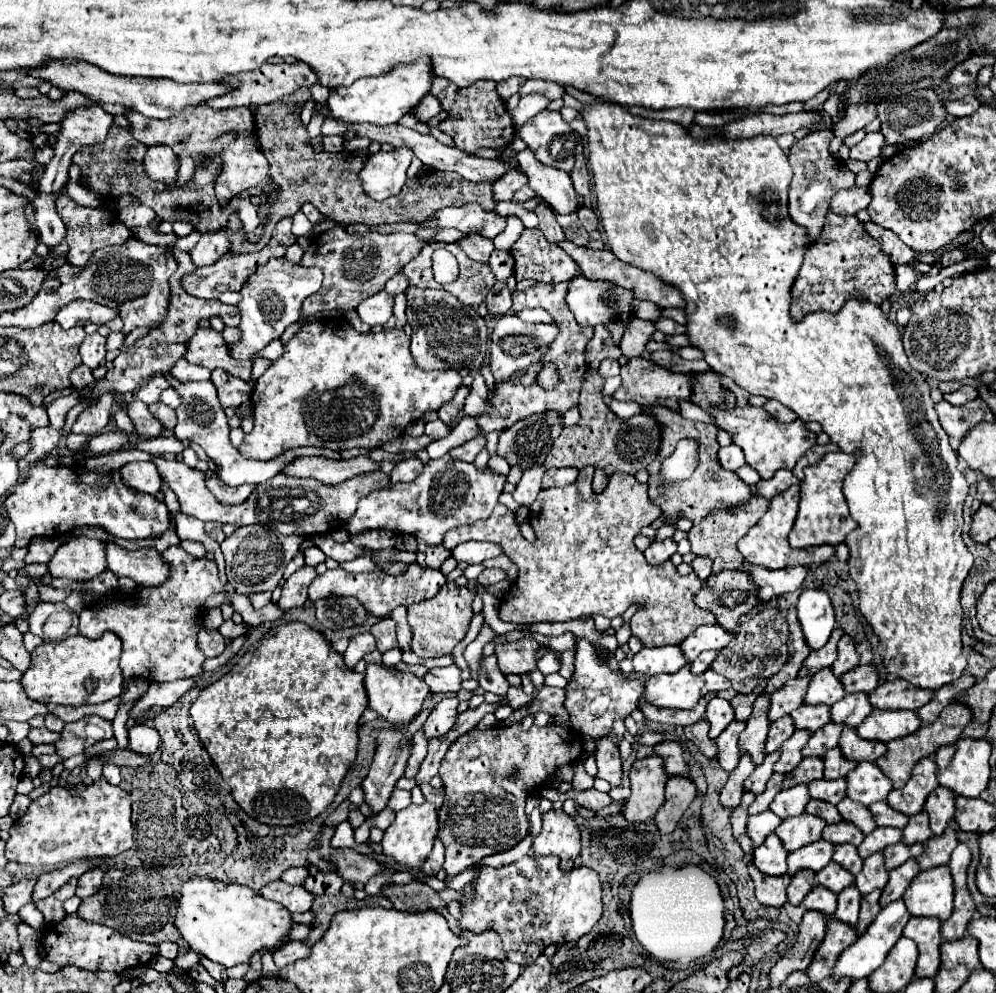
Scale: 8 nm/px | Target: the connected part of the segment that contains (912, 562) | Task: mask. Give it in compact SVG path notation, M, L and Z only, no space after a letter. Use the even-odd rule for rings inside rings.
M590 103L582 113L582 119L588 125L588 165L594 173L594 189L598 197L598 213L602 219L602 227L606 231L608 247L620 261L626 261L638 269L654 273L662 283L676 287L684 301L686 313L686 335L690 339L690 347L696 347L704 353L704 361L718 373L734 379L736 385L744 387L752 395L764 395L768 399L776 399L788 409L792 409L802 421L818 421L822 431L834 441L842 451L860 449L860 459L854 469L844 479L844 497L850 507L852 519L858 528L846 537L846 545L850 547L850 577L854 579L860 595L860 613L884 645L882 665L888 673L894 673L920 689L940 689L942 685L958 679L966 669L966 659L962 659L962 607L960 607L960 589L962 581L970 573L972 555L962 541L962 505L968 495L968 481L958 465L958 455L948 443L948 435L940 427L938 415L934 411L934 401L930 399L930 385L926 379L910 367L900 329L888 321L880 305L872 305L868 299L852 295L840 311L816 311L808 313L802 321L790 317L790 289L798 277L800 265L804 261L804 253L812 241L808 241L808 229L796 225L792 217L788 217L788 191L792 180L792 167L788 165L786 153L778 147L776 139L770 135L758 135L752 139L722 139L718 135L710 139L694 141L688 135L688 129L670 123L670 121L648 121L644 117L630 115L620 105L608 103ZM722 317L730 317L730 325L720 325Z

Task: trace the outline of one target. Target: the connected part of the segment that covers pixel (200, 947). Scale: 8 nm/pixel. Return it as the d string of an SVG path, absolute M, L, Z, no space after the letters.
M190 877L180 889L176 929L182 933L184 941L190 943L190 949L224 967L248 963L258 949L276 949L286 941L290 927L290 913L280 903L264 899L246 885Z

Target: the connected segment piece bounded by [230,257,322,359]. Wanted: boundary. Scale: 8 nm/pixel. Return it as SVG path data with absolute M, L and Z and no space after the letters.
M274 257L266 265L262 265L252 277L248 277L244 289L240 289L240 303L236 305L240 311L240 341L230 345L230 353L236 359L250 359L258 351L262 351L270 341L278 339L284 329L298 321L302 301L316 293L322 285L322 271L318 267L302 267L300 263L292 263L286 257Z

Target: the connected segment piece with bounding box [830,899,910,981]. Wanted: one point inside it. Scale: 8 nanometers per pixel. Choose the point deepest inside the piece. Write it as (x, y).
(867, 953)

